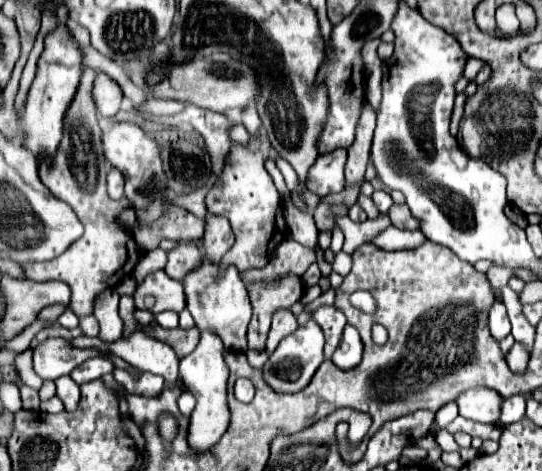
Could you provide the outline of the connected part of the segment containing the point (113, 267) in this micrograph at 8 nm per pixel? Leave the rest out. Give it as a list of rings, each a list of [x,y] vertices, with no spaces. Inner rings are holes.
[[[82,68],[80,86],[76,96],[64,116],[64,136],[54,156],[38,160],[38,172],[42,184],[58,198],[70,204],[84,226],[84,234],[58,258],[50,260],[46,266],[40,262],[22,264],[24,276],[34,282],[44,280],[60,280],[72,288],[72,310],[76,316],[92,314],[92,300],[96,292],[108,288],[108,280],[120,272],[124,262],[128,260],[128,234],[118,222],[118,214],[128,208],[128,200],[114,202],[106,192],[106,160],[102,150],[102,130],[98,126],[96,104],[92,96],[96,72],[90,68]]]

